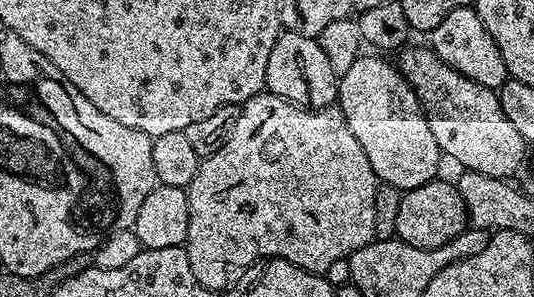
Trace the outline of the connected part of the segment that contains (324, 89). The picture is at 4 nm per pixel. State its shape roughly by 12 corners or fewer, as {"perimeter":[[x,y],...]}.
{"perimeter":[[281,30],[264,85],[309,109],[331,107],[338,77],[311,35]]}

